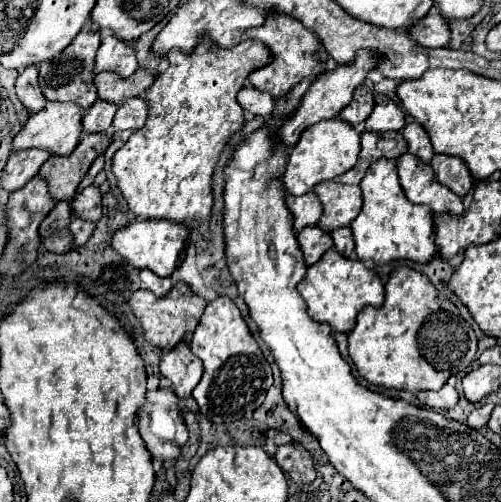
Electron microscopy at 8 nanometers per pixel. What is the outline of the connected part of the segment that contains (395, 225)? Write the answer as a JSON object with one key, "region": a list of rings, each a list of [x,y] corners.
{"region":[[[387,158],[377,160],[377,164],[373,164],[369,172],[363,176],[361,190],[363,190],[363,208],[359,216],[351,222],[351,228],[345,226],[331,232],[335,250],[347,258],[351,258],[355,250],[361,262],[373,260],[375,264],[389,264],[395,260],[411,260],[417,264],[429,264],[437,252],[433,236],[433,212],[429,206],[413,204],[407,200],[399,184],[395,160]]]}

